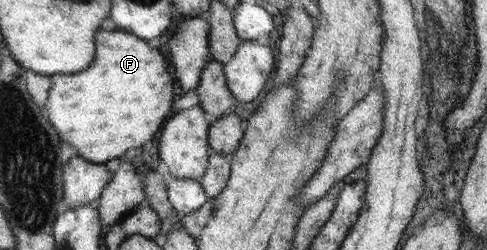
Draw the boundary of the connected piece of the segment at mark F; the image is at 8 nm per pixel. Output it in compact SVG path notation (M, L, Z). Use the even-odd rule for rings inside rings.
M99 31L95 35L95 61L87 71L73 75L53 75L45 111L49 123L55 127L59 137L77 149L77 155L90 163L105 164L111 159L122 159L128 149L148 147L153 135L162 128L171 111L173 83L169 63L159 49L153 49L143 38L125 31Z

